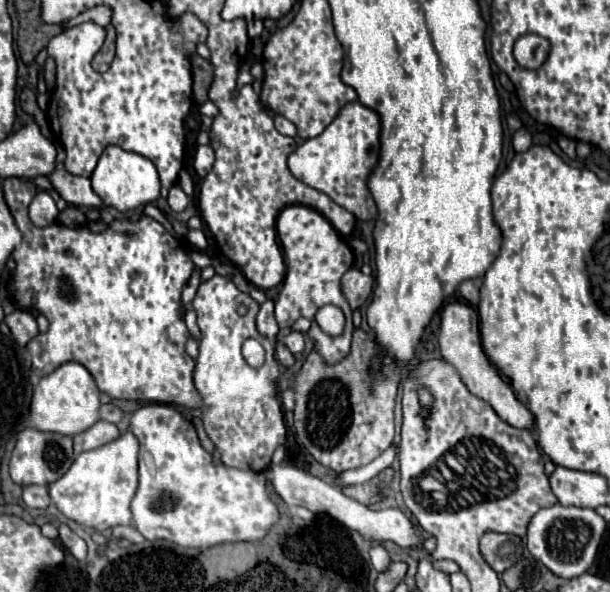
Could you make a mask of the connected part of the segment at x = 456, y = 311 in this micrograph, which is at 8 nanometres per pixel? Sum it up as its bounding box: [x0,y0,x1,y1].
[438,302,534,428]

